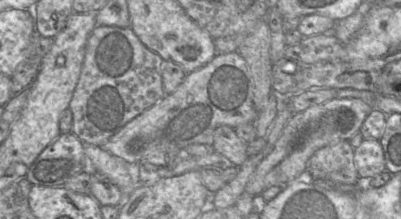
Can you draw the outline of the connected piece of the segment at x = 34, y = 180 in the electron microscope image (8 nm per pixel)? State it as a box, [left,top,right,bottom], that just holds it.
[25,132,92,187]

